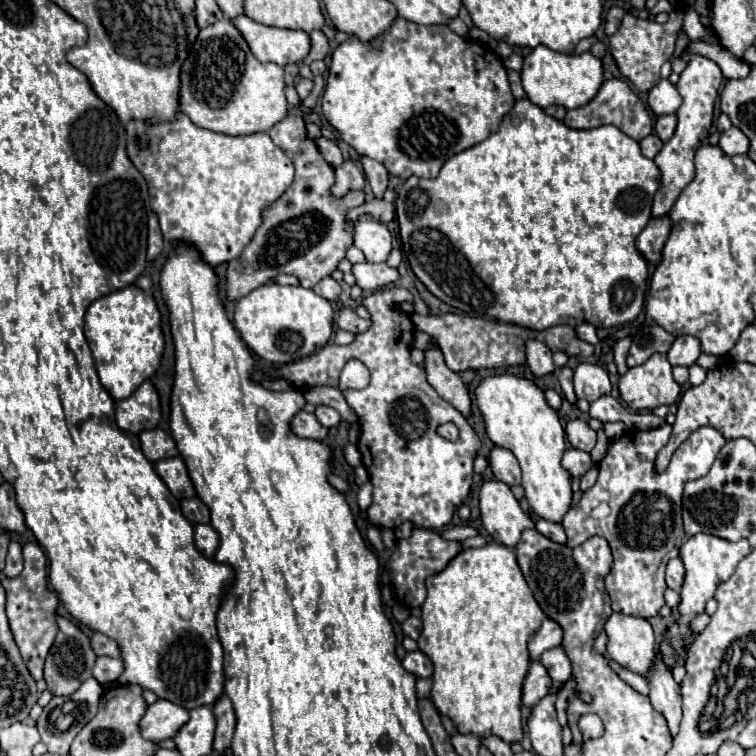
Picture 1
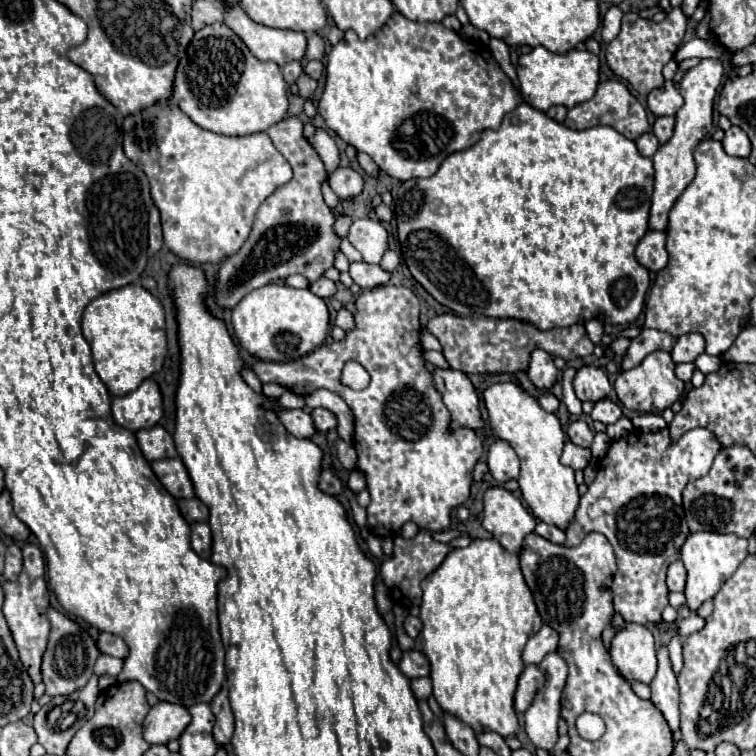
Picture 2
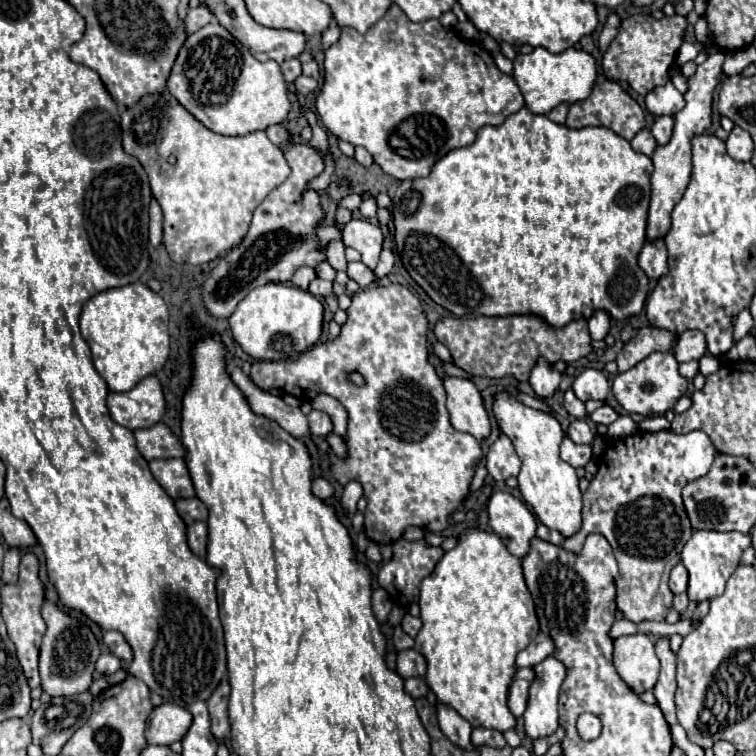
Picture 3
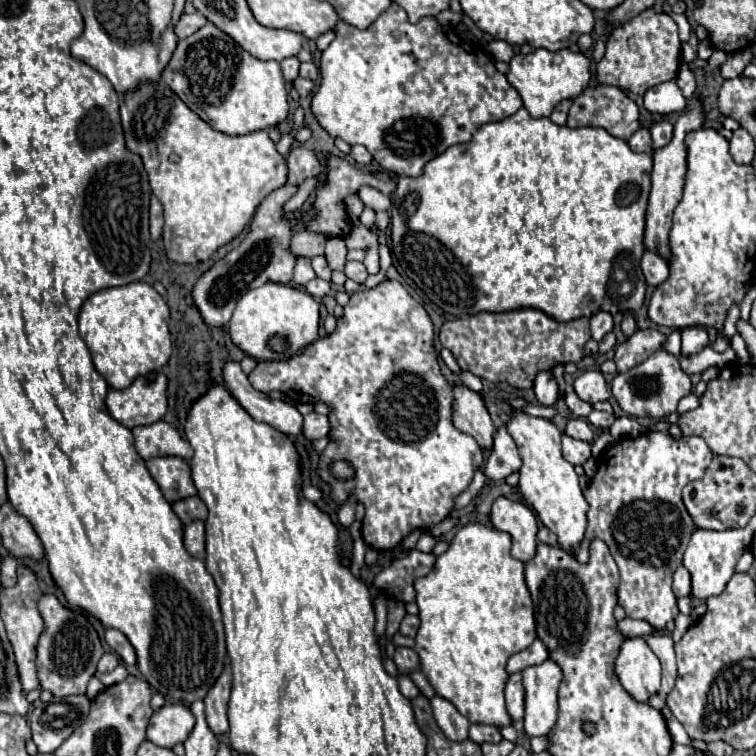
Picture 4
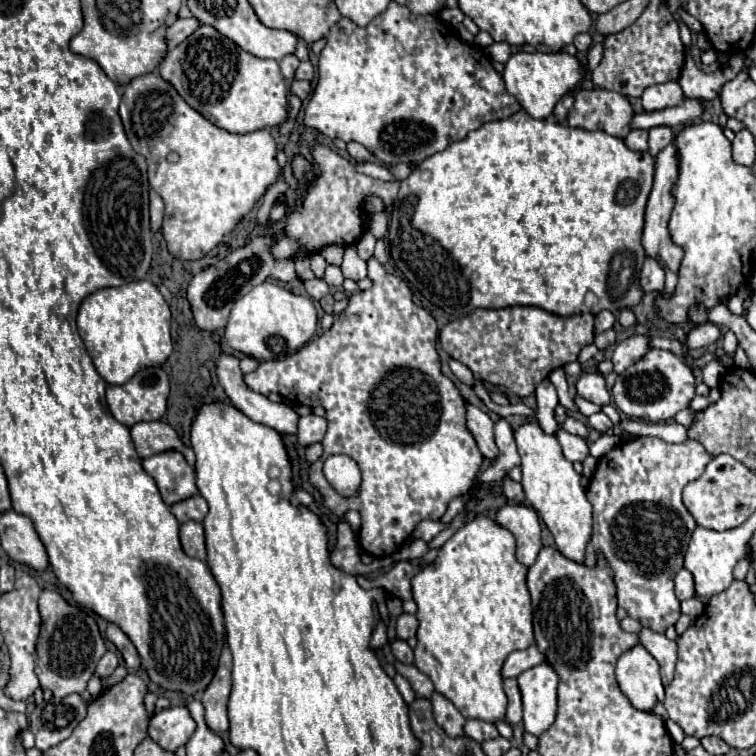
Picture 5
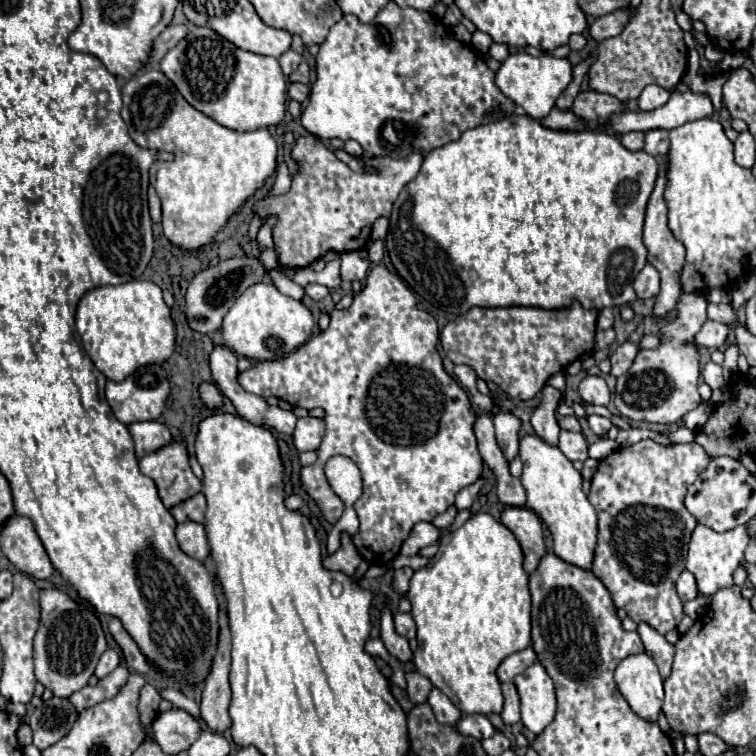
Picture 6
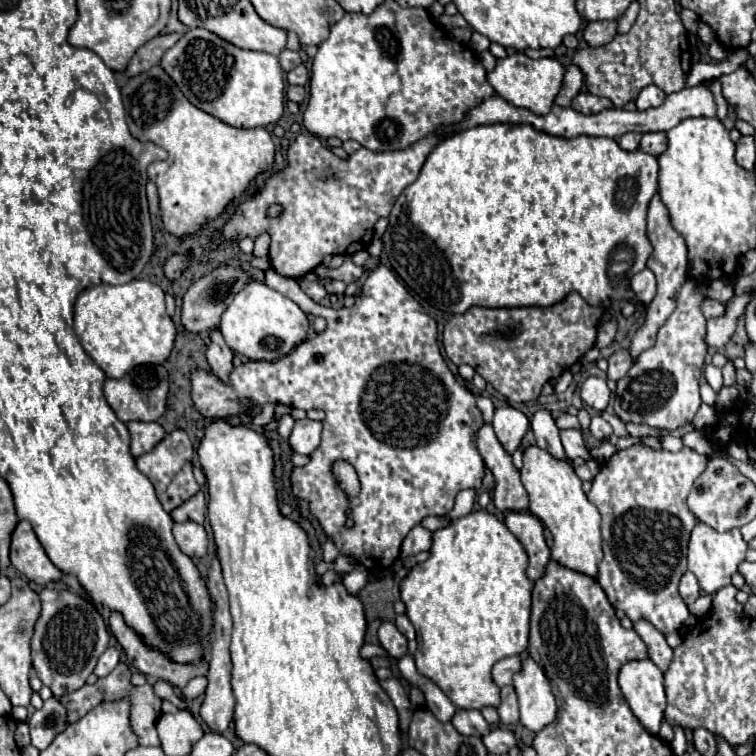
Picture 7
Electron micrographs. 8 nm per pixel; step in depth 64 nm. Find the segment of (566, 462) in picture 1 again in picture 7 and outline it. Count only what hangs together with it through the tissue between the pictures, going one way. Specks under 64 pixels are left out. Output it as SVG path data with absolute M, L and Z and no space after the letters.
M560 430L560 438L562 438L562 446L570 460L574 460L578 456L584 460L590 458L590 452L586 448L586 442L584 442L584 436L580 430Z

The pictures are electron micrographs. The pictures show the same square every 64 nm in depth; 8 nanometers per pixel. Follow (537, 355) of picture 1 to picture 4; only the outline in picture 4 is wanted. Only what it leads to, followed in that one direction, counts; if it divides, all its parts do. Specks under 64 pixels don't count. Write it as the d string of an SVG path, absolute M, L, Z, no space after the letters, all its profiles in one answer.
M540 372L534 380L534 392L542 406L552 406L558 400L558 384L550 372Z

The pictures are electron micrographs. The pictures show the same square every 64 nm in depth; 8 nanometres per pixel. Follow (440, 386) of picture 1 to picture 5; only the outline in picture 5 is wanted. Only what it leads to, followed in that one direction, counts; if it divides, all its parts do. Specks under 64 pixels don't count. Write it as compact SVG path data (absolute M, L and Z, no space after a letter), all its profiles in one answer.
M466 404L466 420L468 420L466 422L468 430L476 438L482 456L488 460L496 460L498 448L494 444L494 422L490 420L490 416L486 412L482 412L480 408Z

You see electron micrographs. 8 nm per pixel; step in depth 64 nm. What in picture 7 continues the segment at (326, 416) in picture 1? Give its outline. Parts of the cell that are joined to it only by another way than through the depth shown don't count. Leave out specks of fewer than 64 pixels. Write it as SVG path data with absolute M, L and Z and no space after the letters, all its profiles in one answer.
M298 420L292 428L292 434L288 438L290 448L298 454L312 454L318 444L320 444L320 434L322 434L322 424L316 420Z

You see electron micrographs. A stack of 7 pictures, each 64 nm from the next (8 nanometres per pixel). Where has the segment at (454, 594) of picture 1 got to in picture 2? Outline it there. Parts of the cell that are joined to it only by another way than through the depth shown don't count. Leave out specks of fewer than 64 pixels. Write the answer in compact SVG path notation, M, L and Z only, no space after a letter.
M474 538L466 548L454 548L446 560L422 580L422 604L420 620L424 624L416 650L430 660L430 680L434 686L434 698L444 712L454 714L474 732L498 732L510 736L518 732L518 716L512 708L516 680L524 670L520 652L528 638L542 626L532 592L528 590L518 556L504 550L496 538Z

